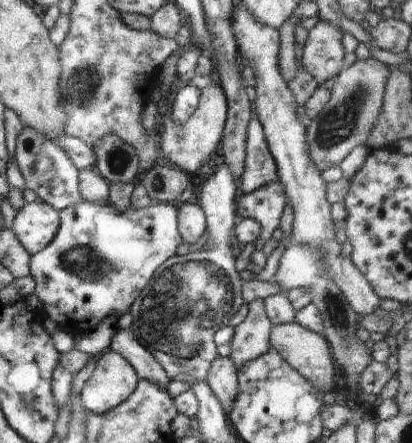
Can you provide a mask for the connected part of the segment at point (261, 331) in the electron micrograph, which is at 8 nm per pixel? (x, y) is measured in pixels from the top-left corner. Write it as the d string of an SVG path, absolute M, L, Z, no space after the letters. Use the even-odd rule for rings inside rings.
M255 299L248 304L245 320L234 328L231 339L231 362L237 369L243 368L249 360L255 360L265 354L270 344L271 321L264 308L264 300Z

